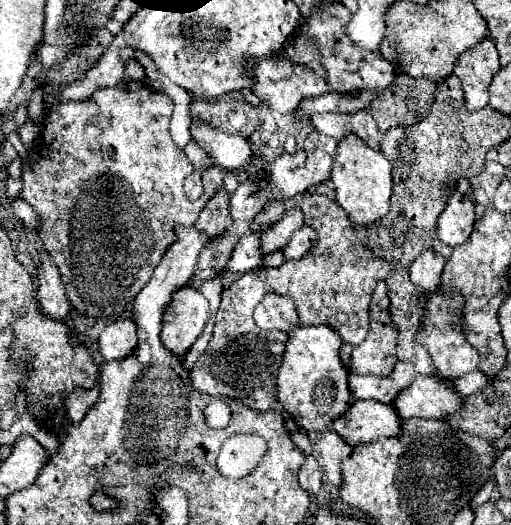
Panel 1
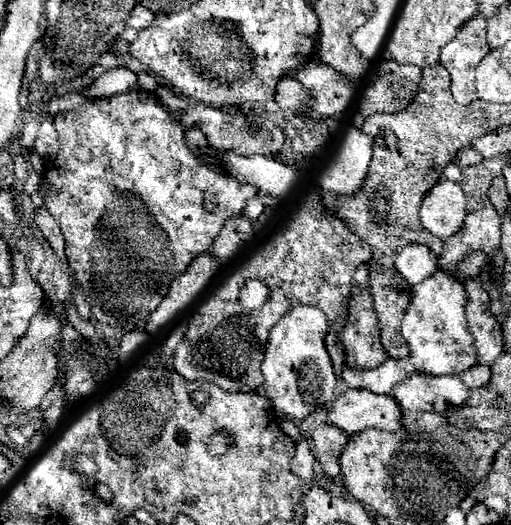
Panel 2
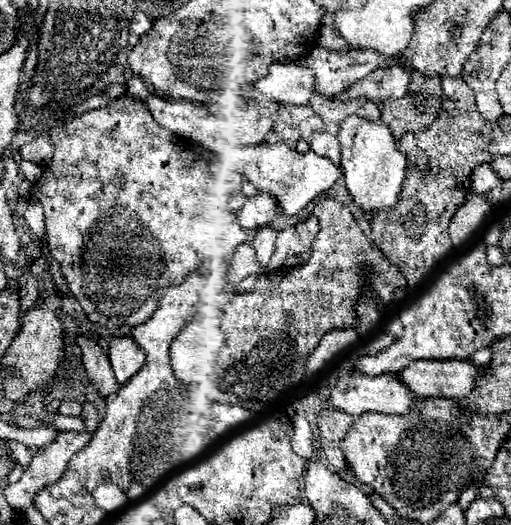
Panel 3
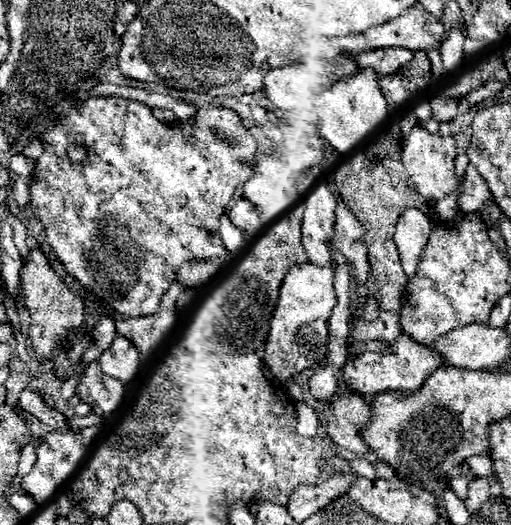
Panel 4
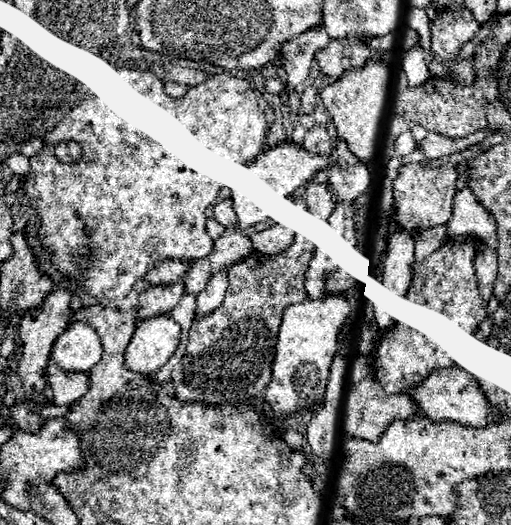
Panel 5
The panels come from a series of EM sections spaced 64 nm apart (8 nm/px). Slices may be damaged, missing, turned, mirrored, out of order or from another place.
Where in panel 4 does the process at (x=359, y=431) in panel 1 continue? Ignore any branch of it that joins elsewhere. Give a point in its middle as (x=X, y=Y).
(x=403, y=367)

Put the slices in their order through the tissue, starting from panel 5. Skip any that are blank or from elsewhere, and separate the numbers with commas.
5, 4, 3, 2, 1

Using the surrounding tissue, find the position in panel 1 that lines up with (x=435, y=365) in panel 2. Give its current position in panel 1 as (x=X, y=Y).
(x=443, y=372)

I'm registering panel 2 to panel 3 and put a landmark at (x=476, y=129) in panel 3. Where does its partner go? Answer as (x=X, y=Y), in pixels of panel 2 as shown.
(x=451, y=112)

